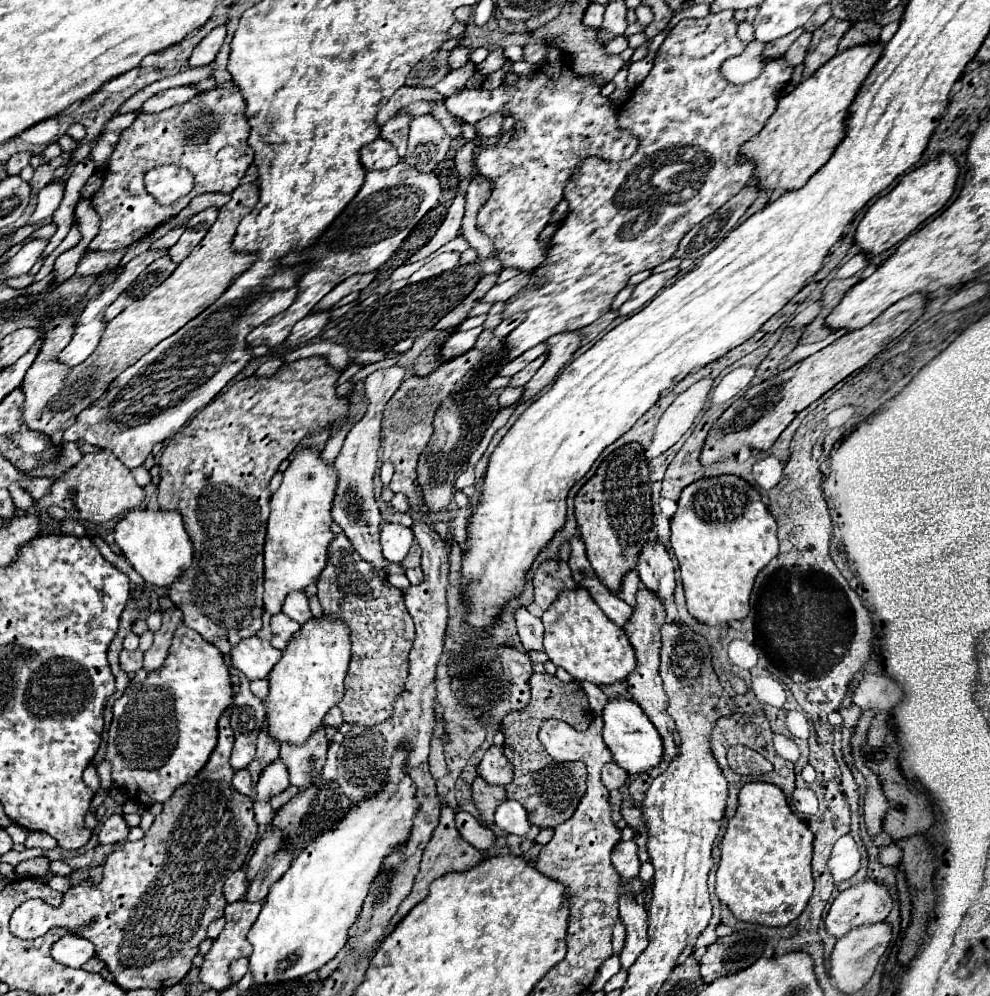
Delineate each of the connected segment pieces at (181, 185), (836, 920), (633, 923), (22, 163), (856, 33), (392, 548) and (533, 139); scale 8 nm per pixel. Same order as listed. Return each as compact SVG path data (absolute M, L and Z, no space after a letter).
M159 166L145 174L145 188L161 204L171 204L193 189L193 176L179 166Z
M865 878L859 884L843 890L831 904L825 924L827 930L839 938L859 924L881 922L889 916L893 906L891 890L875 878Z
M621 896L619 918L623 918L627 928L627 940L621 952L621 968L629 970L639 954L647 948L647 912L635 900L627 900L627 896Z
M17 152L9 158L7 162L7 176L19 176L19 172L29 164L29 158L31 158L31 152Z
M865 20L865 22L857 22L847 30L847 36L841 38L839 42L839 52L845 48L851 48L855 44L865 44L865 42L873 42L879 40L879 32L881 32L881 24L873 22L873 20Z
M387 522L381 528L381 550L389 562L401 562L413 544L413 534L407 526Z
M537 38L527 40L525 60L537 64L537 72L531 78L521 78L517 86L511 86L511 88L499 86L495 90L465 88L449 96L445 102L451 114L459 116L463 122L469 122L469 124L475 124L475 120L481 120L483 116L489 116L495 112L511 112L517 120L523 122L523 128L517 130L515 140L511 140L509 144L503 144L503 146L479 144L479 156L475 160L479 174L493 180L493 192L489 200L483 204L483 208L479 210L477 228L493 240L495 258L503 262L503 268L519 268L521 272L533 272L545 260L545 250L539 244L539 234L547 226L553 206L563 198L563 190L573 174L573 168L587 156L601 156L611 162L619 162L631 156L637 148L635 136L629 136L629 132L619 132L615 106L611 104L609 98L601 96L601 86L595 80L575 76L567 56L565 60L559 58L557 62L547 64L545 50L547 50L547 44L543 40L537 40Z

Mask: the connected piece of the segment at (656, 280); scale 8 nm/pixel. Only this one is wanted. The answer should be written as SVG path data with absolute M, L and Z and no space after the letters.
M679 268L661 272L661 274L651 274L647 280L643 280L641 284L637 284L635 290L633 290L633 294L631 294L631 298L619 308L619 314L621 316L629 316L629 314L637 312L639 308L643 308L649 300L653 300L661 292L661 288L667 284L667 280L673 278L677 272L679 272Z

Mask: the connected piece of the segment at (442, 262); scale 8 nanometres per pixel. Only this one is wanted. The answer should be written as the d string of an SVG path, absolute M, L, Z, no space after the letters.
M441 252L437 256L433 256L427 264L423 264L411 278L409 282L419 282L425 278L433 278L435 274L443 274L451 268L455 268L459 264L459 252Z

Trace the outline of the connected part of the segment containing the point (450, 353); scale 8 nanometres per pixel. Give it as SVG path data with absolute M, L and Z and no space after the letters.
M483 326L473 328L469 332L455 332L455 334L451 334L447 338L447 342L443 344L443 348L441 348L441 356L445 360L451 360L455 356L465 354L467 350L471 350L475 346L475 342L477 342L477 338L479 338L481 332L483 332Z

